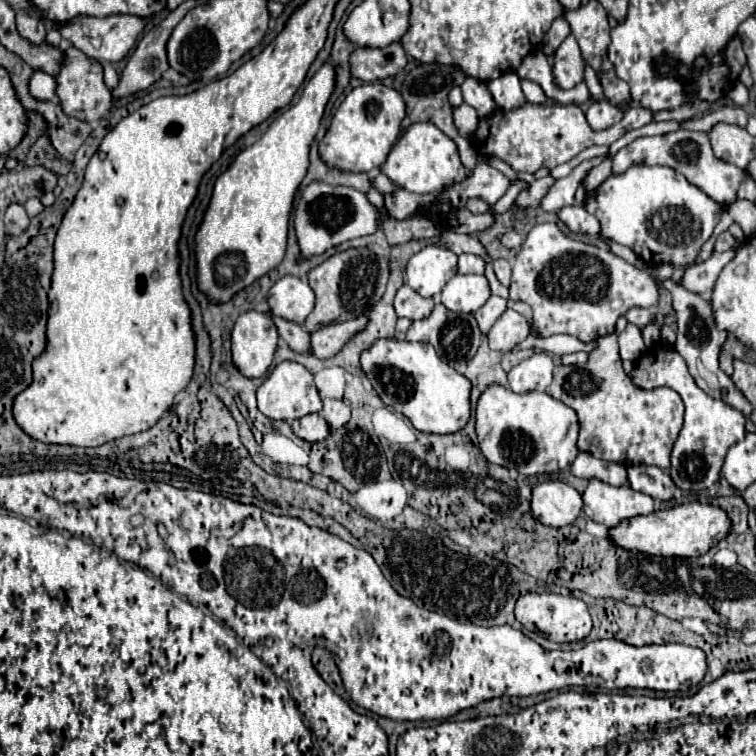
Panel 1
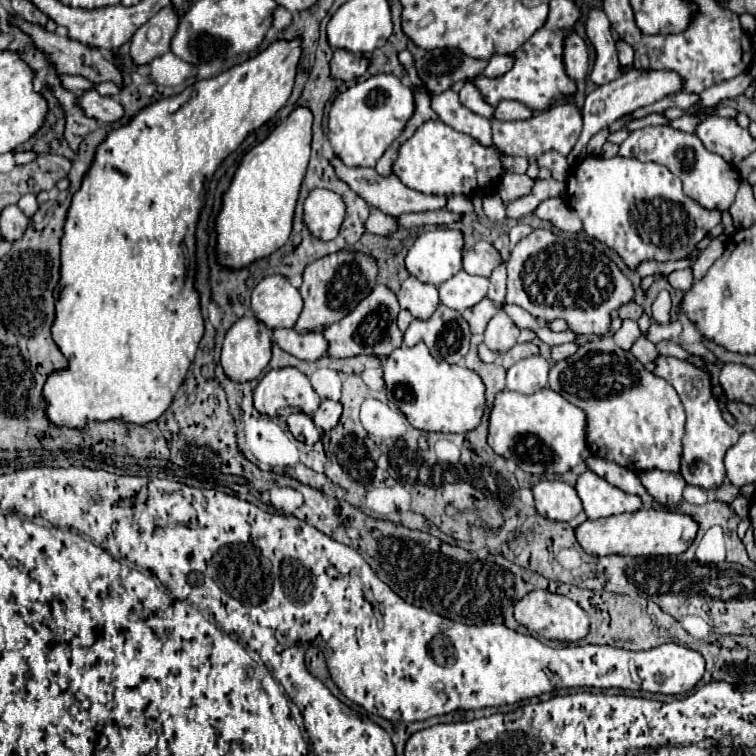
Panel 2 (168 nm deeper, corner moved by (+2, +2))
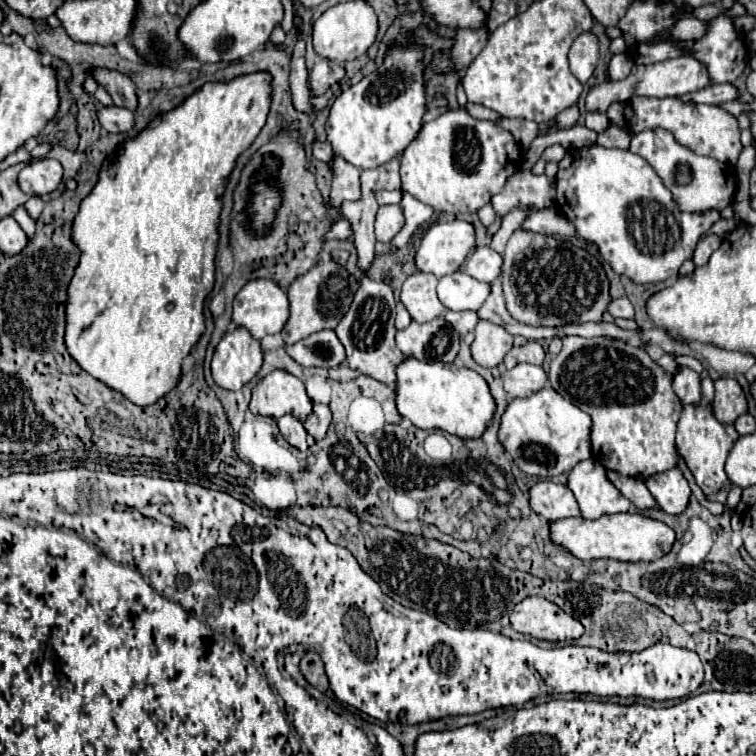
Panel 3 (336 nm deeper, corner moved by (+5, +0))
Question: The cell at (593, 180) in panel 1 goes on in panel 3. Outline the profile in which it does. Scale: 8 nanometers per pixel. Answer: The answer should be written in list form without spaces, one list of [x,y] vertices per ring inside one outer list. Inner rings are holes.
[[[609,122],[609,126],[597,134],[597,144],[605,148],[621,148],[627,150],[631,144],[631,132],[619,124]]]

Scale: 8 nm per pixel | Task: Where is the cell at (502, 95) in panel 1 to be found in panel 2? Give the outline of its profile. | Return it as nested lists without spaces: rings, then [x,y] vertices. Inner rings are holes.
[[[502,100],[494,110],[494,118],[498,118],[498,120],[526,120],[532,114],[534,112],[528,106],[524,106],[522,102],[516,102],[516,100]]]

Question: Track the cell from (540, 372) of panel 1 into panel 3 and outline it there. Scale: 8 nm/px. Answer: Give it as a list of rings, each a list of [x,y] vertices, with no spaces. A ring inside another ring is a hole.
[[[521,364],[521,366],[515,366],[513,370],[507,370],[503,376],[503,382],[505,382],[505,392],[511,398],[527,398],[539,392],[541,388],[545,388],[547,374],[541,366]]]

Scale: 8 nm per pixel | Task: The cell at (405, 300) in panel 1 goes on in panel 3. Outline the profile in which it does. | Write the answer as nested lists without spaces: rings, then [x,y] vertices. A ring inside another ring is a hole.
[[[417,272],[403,282],[401,302],[415,322],[429,322],[443,314],[445,306],[439,302],[435,286],[437,278],[425,272]]]

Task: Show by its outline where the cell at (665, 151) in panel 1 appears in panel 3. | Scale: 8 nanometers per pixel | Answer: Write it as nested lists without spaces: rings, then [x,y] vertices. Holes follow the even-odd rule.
[[[655,128],[655,130],[633,134],[629,150],[633,154],[643,156],[649,162],[649,166],[657,172],[661,182],[671,190],[673,200],[683,212],[707,212],[711,208],[723,210],[725,206],[733,204],[733,198],[735,198],[733,168],[715,158],[699,156],[691,152],[689,148],[681,146],[667,130]]]

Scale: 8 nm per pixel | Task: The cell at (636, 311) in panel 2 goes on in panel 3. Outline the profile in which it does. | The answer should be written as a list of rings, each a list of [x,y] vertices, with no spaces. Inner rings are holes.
[[[627,298],[611,300],[609,306],[607,306],[607,312],[613,318],[633,318],[633,306],[631,306],[631,302]]]

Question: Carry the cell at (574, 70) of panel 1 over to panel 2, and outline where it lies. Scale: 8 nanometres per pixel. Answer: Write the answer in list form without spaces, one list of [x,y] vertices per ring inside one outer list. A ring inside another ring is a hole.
[[[576,32],[564,40],[564,70],[572,80],[582,80],[588,72],[588,46]]]

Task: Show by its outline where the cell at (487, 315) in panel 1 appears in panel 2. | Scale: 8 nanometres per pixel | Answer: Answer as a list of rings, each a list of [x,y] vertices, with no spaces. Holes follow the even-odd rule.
[[[482,298],[476,306],[464,310],[464,318],[470,324],[472,334],[482,334],[490,322],[490,318],[498,312],[498,306],[490,298]]]

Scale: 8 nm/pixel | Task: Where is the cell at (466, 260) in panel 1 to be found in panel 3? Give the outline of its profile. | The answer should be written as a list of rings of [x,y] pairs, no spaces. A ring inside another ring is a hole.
[[[479,246],[465,262],[465,272],[481,282],[493,284],[501,276],[501,264],[503,264],[501,254],[497,254],[489,246]]]

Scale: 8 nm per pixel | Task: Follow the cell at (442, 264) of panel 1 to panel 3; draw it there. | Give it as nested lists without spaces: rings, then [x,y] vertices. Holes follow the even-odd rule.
[[[451,220],[451,222],[439,222],[433,224],[427,234],[421,240],[421,246],[417,250],[415,262],[417,268],[421,272],[431,272],[437,278],[445,276],[445,274],[453,274],[455,270],[459,270],[459,266],[463,264],[463,260],[467,258],[467,254],[471,252],[471,248],[475,246],[475,228],[473,224],[465,222],[465,220]]]

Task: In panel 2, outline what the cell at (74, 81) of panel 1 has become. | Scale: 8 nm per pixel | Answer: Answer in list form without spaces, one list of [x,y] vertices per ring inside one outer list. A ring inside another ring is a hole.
[[[86,90],[82,96],[78,96],[78,106],[88,118],[94,118],[106,124],[120,120],[124,114],[120,102],[116,102],[110,96],[100,96],[98,90]]]

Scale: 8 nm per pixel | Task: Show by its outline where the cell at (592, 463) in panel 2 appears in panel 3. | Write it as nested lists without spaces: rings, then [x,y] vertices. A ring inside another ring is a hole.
[[[609,470],[607,476],[609,476],[609,480],[617,486],[617,490],[619,490],[631,504],[635,504],[639,510],[647,510],[647,508],[657,506],[655,498],[651,496],[651,492],[649,492],[647,486],[645,486],[645,482],[641,482],[641,480],[637,480],[637,478],[621,476],[621,474],[613,472],[613,470]]]

